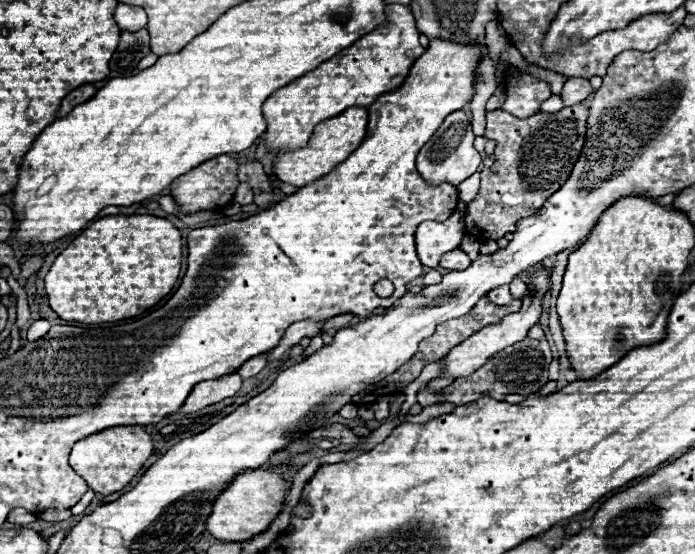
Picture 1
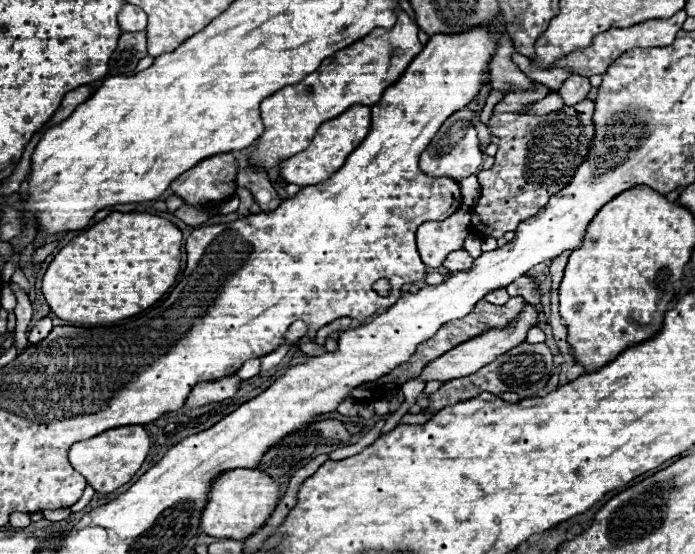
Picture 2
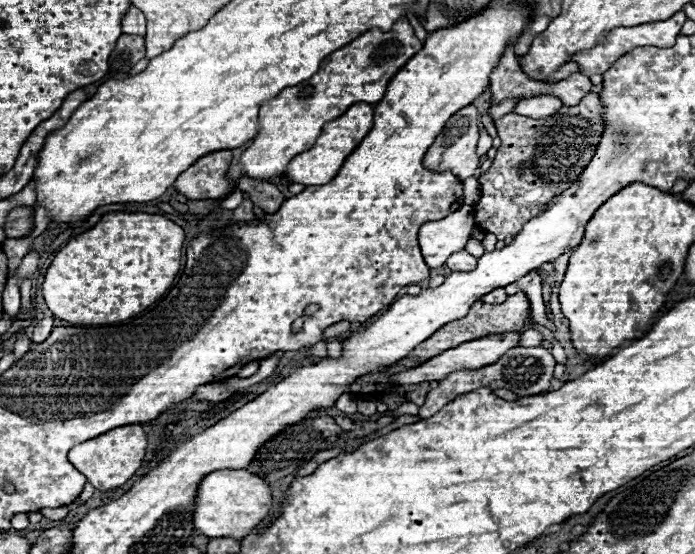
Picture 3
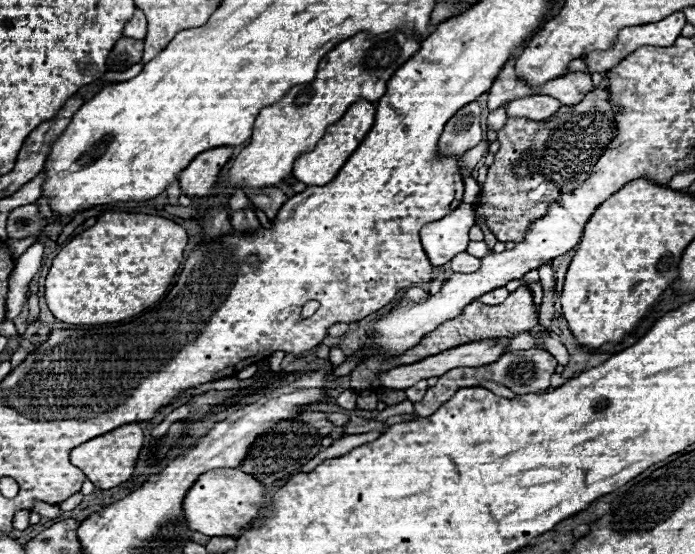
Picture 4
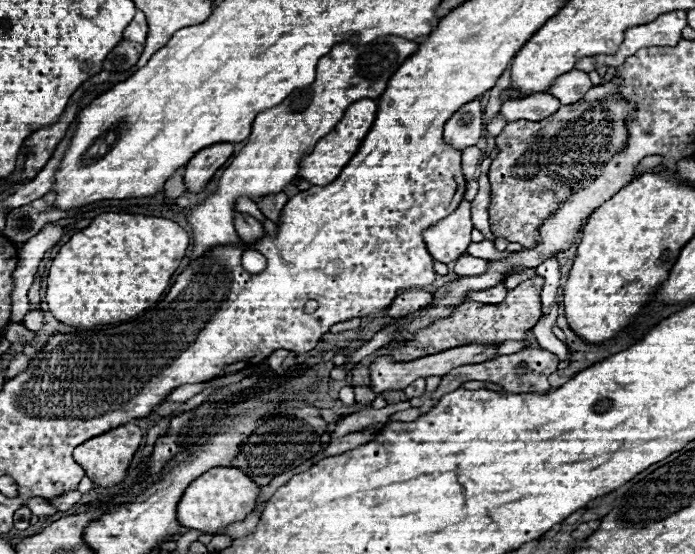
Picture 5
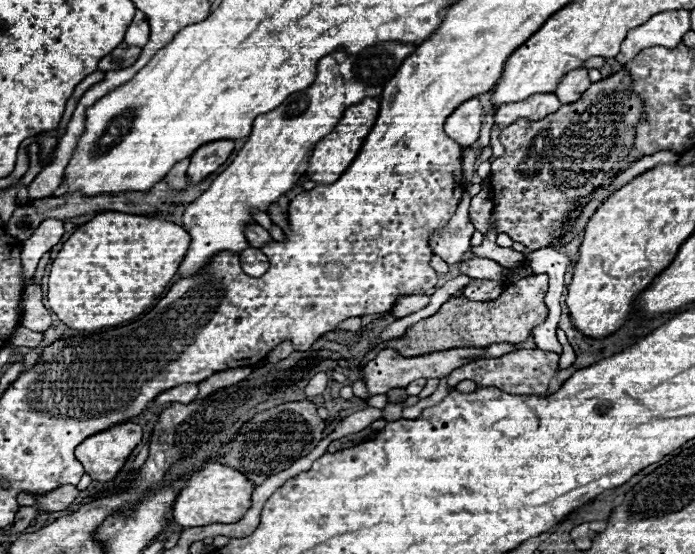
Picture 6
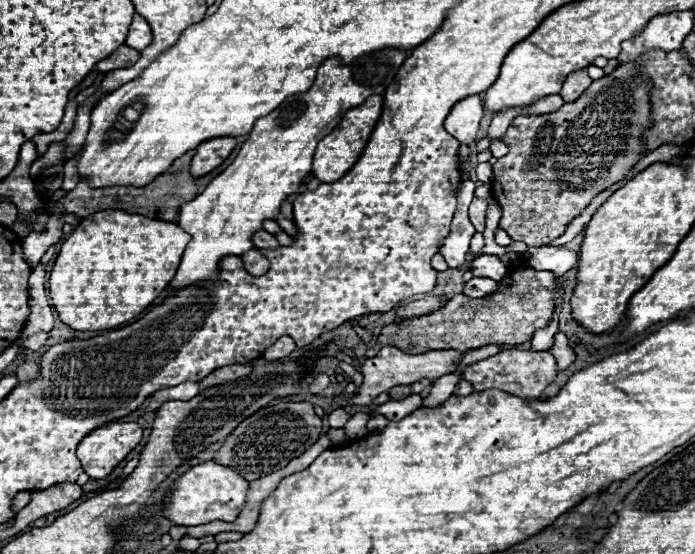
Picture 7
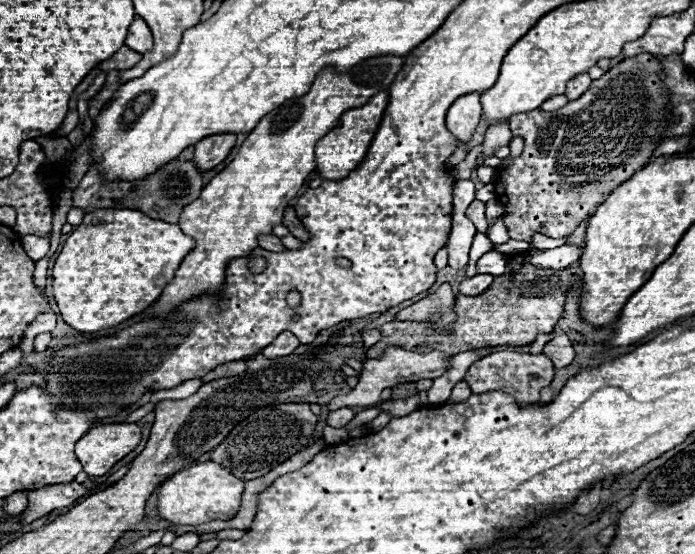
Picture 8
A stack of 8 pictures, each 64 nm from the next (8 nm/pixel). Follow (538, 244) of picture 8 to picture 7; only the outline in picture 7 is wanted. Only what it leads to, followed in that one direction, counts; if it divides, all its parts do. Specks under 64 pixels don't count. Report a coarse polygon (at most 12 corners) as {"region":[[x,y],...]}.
{"region":[[626,180],[600,192],[578,218],[568,224],[566,232],[550,244],[564,246],[590,222],[596,208],[614,194]]}

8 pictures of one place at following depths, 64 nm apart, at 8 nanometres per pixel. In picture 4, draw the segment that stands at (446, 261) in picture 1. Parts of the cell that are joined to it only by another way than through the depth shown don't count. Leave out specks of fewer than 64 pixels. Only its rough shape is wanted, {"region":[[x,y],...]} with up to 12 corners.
{"region":[[468,252],[450,260],[452,272],[470,274],[480,268],[482,260]]}

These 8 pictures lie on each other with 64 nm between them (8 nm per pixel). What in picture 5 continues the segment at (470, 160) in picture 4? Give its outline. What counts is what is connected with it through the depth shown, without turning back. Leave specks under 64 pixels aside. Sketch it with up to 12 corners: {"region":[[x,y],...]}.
{"region":[[478,146],[462,150],[462,170],[472,180],[482,158]]}

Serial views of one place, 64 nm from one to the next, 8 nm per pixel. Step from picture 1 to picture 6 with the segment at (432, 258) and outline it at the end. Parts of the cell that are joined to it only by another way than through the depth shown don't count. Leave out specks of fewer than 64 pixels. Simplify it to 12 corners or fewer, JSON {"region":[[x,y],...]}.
{"region":[[468,186],[446,228],[432,236],[434,254],[450,266],[470,250]]}

